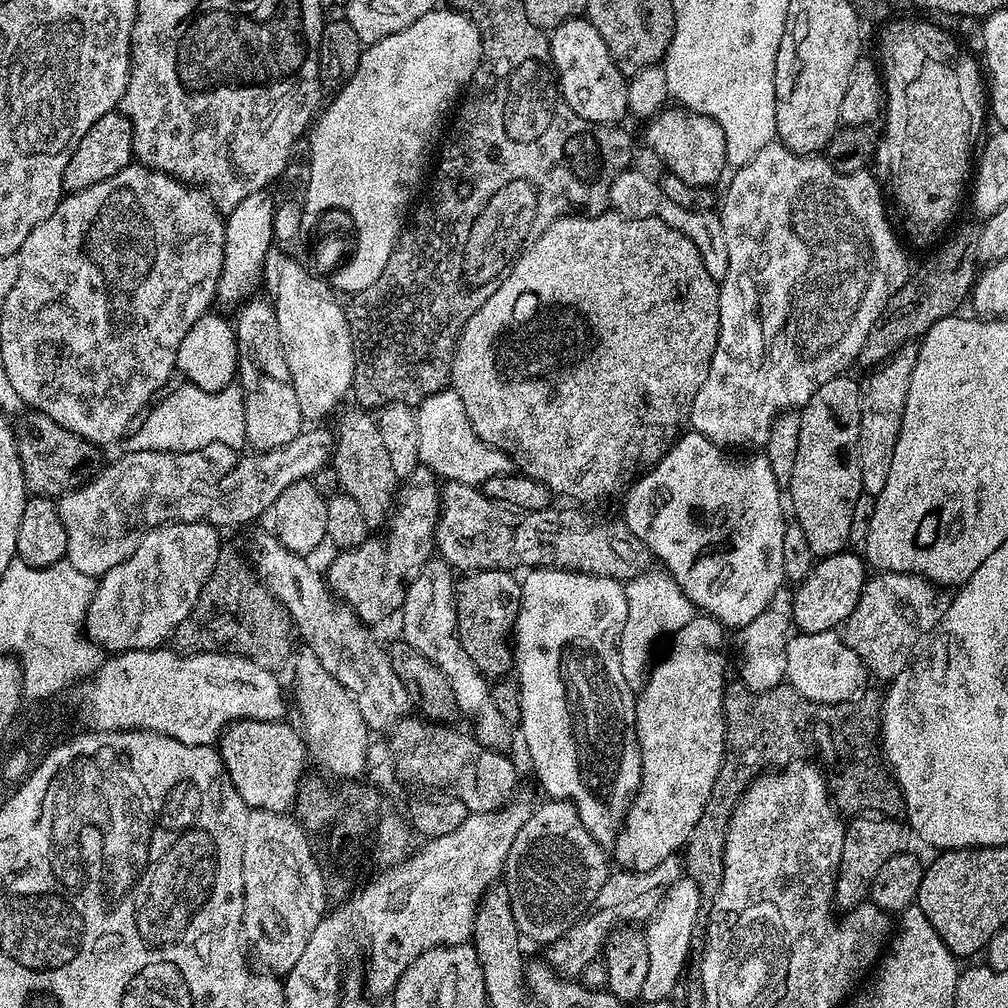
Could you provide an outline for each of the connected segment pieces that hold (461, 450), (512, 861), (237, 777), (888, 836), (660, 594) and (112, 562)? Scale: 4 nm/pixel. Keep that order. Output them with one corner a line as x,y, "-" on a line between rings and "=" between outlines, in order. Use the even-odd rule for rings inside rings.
448,386
425,398
415,409
418,422
419,463
429,468
441,481
462,482
482,486
486,478
506,476
513,471
512,459
500,448
493,448
470,426
462,398
=
550,798
540,808
534,808
515,835
502,873
502,882
507,886
510,908
521,937
527,941
530,939
549,944
576,923
609,878
610,867
606,864
606,856
605,849
594,841
593,836
582,825
577,808
572,803
=
239,720
219,737
220,761
224,763
224,770
228,773
234,790
238,790
242,802
246,802
248,809
265,808
287,813
289,811
288,803
291,800
293,803
297,799
302,777
305,775
305,773
303,774
304,759
307,761
310,753
303,735
295,727
293,728
284,720
=
860,814
847,821
844,829
842,858
836,874
834,904
837,909
857,908
859,904
869,899
872,880
878,874
878,870
882,870
884,863
894,858
894,854
898,854
905,847
905,829
902,824
902,829
900,829
900,824
899,819
885,818
875,814
=
663,570
657,572
640,572
624,584
626,594
626,626
620,635
620,661
622,662
622,678
634,690
643,688
650,671
653,659
652,647
656,640
671,637
686,622
690,622
694,609
690,598
682,594
682,590
674,582
674,578
=
316,426
313,428
316,428
313,430
313,432
308,432
308,430
301,431
299,436
296,436
294,438
294,442
290,442
286,446
282,446
281,448
269,448
267,450
260,450
257,451
255,454
248,454
252,456
244,456
241,458
240,461
237,462
236,465
233,466
232,469
229,470
228,473
225,474
225,476
220,476
217,478
217,480
212,480
212,468
210,465
207,464
206,461
203,459
205,458
201,453
198,452
155,452
154,450
138,450
137,452
124,452
123,455
121,455
121,460
116,460
111,464
111,462
105,463
103,467
100,469
100,473
96,476
92,477
91,480
88,481
88,483
84,484
80,488
74,489
73,492
65,492
63,496
59,497
58,500
58,507
60,509
60,517
62,518
62,526
66,526
66,546
68,547
68,554
67,554
67,561
68,563
72,564
74,566
74,570
82,570
82,574
86,574
87,576
93,577
93,578
99,578
101,576
105,576
108,571
110,571
114,566
118,566
119,564
123,564
124,561
128,560
130,558
130,554
134,554
134,550
136,549
136,545
139,544
141,536
144,535
145,532
153,532
155,528
160,528
163,524
211,524
213,528
217,530
225,530
224,528
236,528
239,526
239,524
248,524
251,525
253,522
251,520
256,520
259,518
260,515
267,513
269,509
271,509
272,503
276,501
278,498
278,494
282,494
282,490
286,490
286,486
290,486
294,482
298,482
299,480
306,480
312,477
315,477
317,472
325,471
329,467
332,453
334,451
334,436
327,432
326,429
320,428
324,426

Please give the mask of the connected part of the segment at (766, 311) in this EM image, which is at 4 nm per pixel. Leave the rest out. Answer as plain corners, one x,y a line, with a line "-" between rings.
773,142
762,146
762,150
758,150
758,154
754,154
754,158
750,158
750,162
746,162
746,166
735,169
731,173
732,181
728,184
728,189
725,190
724,196
722,192
722,203
718,208
718,215
722,222
722,238
726,238
726,258
728,265
726,266
726,278
719,281
718,287
720,290
720,333
718,334
718,342
716,349
712,355
710,362
710,374
706,374
706,382
702,382
702,387
699,388
698,394
694,394
694,406
690,410
687,423
690,425
691,431
702,433
707,440
712,440
714,443
723,446
728,450
756,450
764,446
767,442
768,428
771,426
773,420
788,409
803,409
806,402
810,402
810,398
814,394
814,390
818,390
818,386
822,386
822,382
830,382
830,378
847,373
848,367
853,363
857,363
862,346
866,342
866,338
870,334
870,330
874,326
874,322
883,314
885,308
895,296
898,290
908,281
910,275
910,267
908,268
908,256
904,253
902,245
896,241
896,236
892,233
892,228
888,225
888,220
884,217
884,200
880,197
880,188
876,185
876,180
871,176
871,171
865,170
862,172
855,172
854,174
842,174
832,169
827,159
821,158
819,155
813,154
810,156
799,156
798,153
792,152
785,144

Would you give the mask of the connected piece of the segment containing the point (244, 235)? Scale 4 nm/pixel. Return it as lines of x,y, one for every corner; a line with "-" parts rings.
267,191
255,192
242,198
242,202
238,202
238,206
234,206
234,210
227,213
224,221
222,274
216,287
216,300
219,303
239,305
255,293
252,291
255,290
256,283
264,272
264,259
268,256
268,247
274,244
272,232
274,214
273,197

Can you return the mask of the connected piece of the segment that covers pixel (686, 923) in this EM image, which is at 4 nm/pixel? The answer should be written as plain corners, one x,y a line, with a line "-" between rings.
681,878
668,889
668,893
661,898
652,919
646,924
646,939
648,941
648,973
646,982
640,991
645,1001
669,999
674,990
674,982
684,974
689,963
688,951
692,948
692,931
696,928
696,919
701,919
702,897
698,886
687,878

